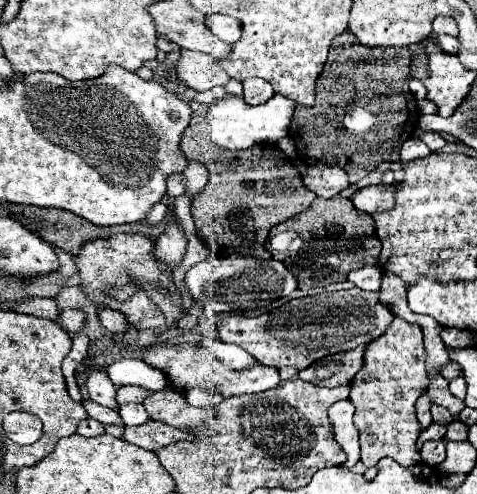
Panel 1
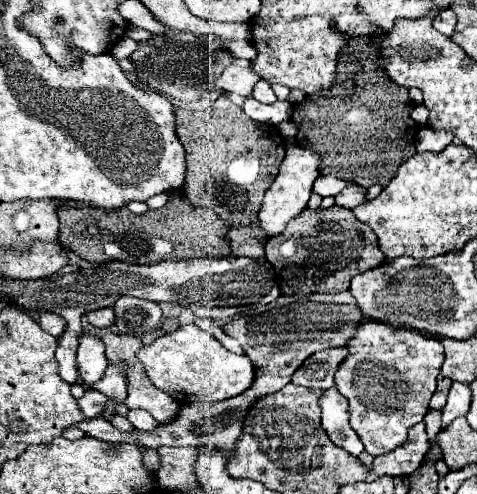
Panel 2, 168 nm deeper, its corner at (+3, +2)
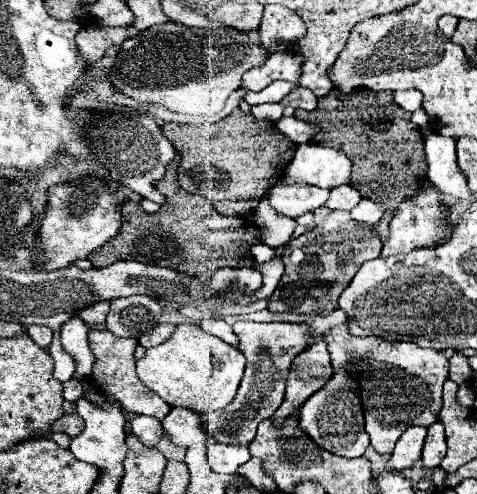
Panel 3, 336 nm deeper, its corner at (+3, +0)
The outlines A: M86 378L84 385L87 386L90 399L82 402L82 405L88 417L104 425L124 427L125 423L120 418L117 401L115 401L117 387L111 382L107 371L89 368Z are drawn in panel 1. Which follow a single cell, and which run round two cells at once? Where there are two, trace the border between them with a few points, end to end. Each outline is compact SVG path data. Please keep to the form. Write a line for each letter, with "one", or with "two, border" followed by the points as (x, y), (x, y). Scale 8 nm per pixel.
A: two, border (89, 399), (101, 405), (117, 409)

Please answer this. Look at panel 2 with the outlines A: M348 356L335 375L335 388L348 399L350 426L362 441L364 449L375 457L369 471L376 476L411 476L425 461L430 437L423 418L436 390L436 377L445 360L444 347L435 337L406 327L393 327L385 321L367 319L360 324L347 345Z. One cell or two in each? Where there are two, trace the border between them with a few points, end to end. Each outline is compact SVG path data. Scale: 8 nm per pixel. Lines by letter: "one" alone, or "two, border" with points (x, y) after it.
A: two, border (422, 421), (420, 420), (407, 430), (406, 439), (400, 445), (375, 457)

